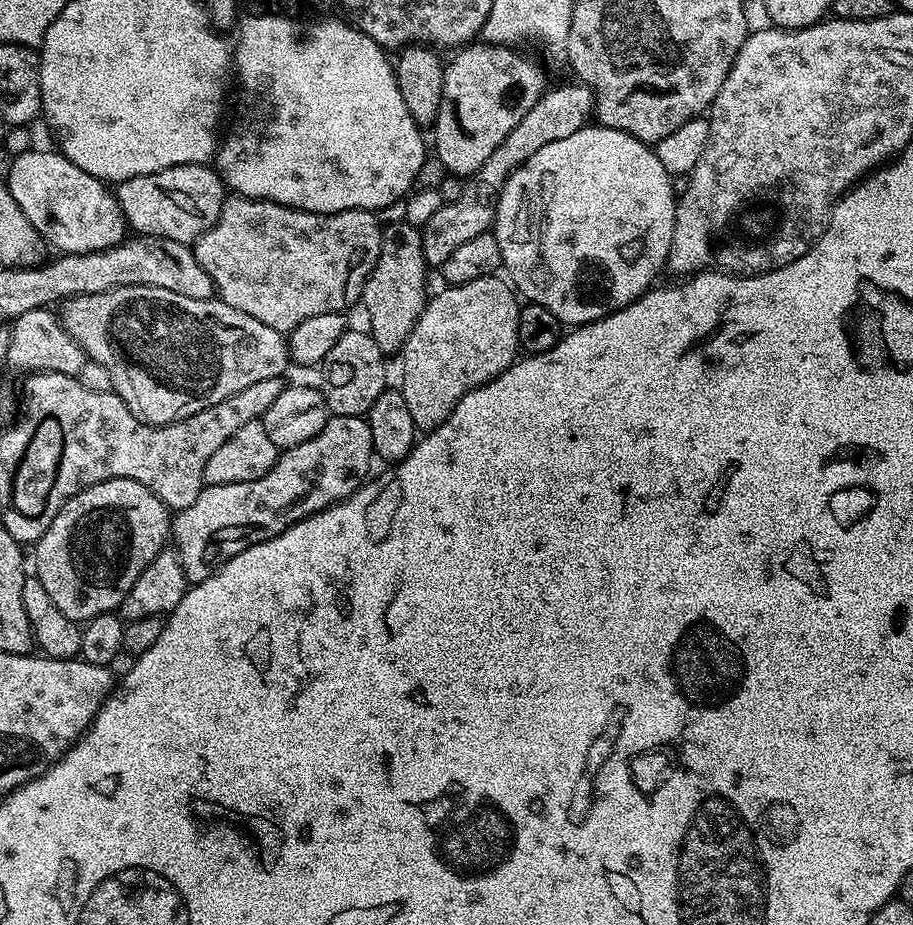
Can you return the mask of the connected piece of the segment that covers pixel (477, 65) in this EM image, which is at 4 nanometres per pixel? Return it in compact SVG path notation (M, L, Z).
M472 42L461 47L451 61L447 61L444 70L444 85L442 86L442 106L438 110L438 118L434 125L436 131L436 150L434 156L443 162L447 171L453 176L467 178L498 150L502 138L526 118L530 106L538 102L538 98L546 90L544 72L528 56L523 56L520 50L503 44L487 42Z

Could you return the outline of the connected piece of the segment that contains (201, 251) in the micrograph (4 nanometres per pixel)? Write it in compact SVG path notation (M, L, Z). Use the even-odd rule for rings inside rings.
M228 194L218 222L194 241L194 251L197 262L210 274L219 299L287 334L306 322L306 318L314 318L314 314L347 313L351 304L361 303L366 278L374 270L380 253L382 224L376 219L377 213L366 210L342 210L334 214L299 212L278 202Z

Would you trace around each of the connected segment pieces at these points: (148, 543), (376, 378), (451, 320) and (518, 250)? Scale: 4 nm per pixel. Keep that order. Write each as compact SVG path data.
M130 478L103 480L76 496L62 506L60 513L50 522L44 537L35 545L36 568L34 575L46 586L53 605L62 610L70 620L87 622L98 615L119 609L126 594L138 582L138 574L154 562L159 552L165 551L170 540L170 510L142 482Z
M345 330L342 338L334 342L330 354L326 354L322 362L322 369L324 368L322 391L329 413L334 416L367 417L370 406L374 406L378 394L382 394L389 383L384 360L386 353L380 349L378 342L374 342L374 338L367 331Z
M499 275L487 276L474 282L453 284L441 289L437 296L435 293L429 299L418 322L414 322L414 330L410 330L402 349L402 357L404 356L402 391L406 398L406 406L410 409L410 418L414 418L417 429L420 430L438 427L467 392L505 372L517 359L520 348L518 318L521 305L516 304L517 293L507 279Z
M585 126L559 142L550 142L550 146L542 146L538 154L531 156L520 168L512 171L512 177L505 182L500 192L500 201L496 207L496 223L494 235L498 238L500 262L507 279L514 285L515 291L525 301L546 306L550 314L558 317L561 325L579 326L601 320L620 308L625 308L630 302L644 295L653 287L656 275L659 274L668 262L670 242L674 238L674 218L676 217L676 201L678 197L672 189L672 177L668 175L666 166L658 162L655 147L643 144L638 138L626 134L622 130L602 128L599 126Z

